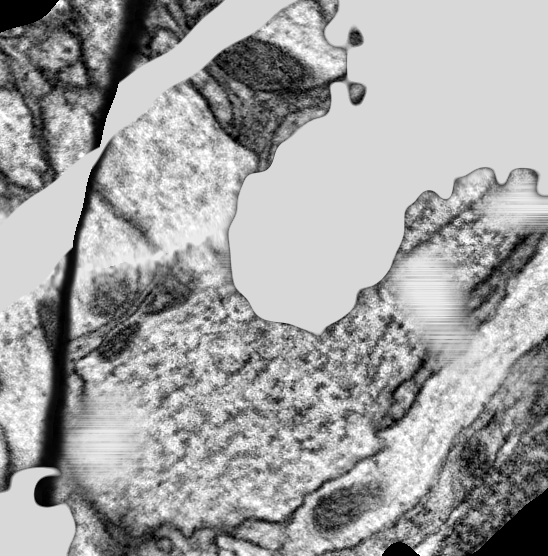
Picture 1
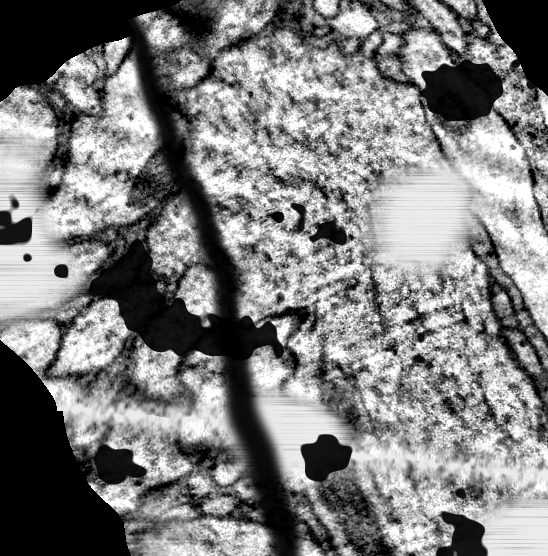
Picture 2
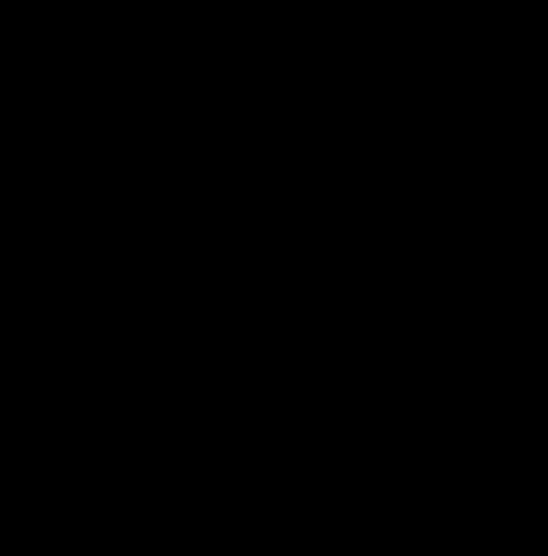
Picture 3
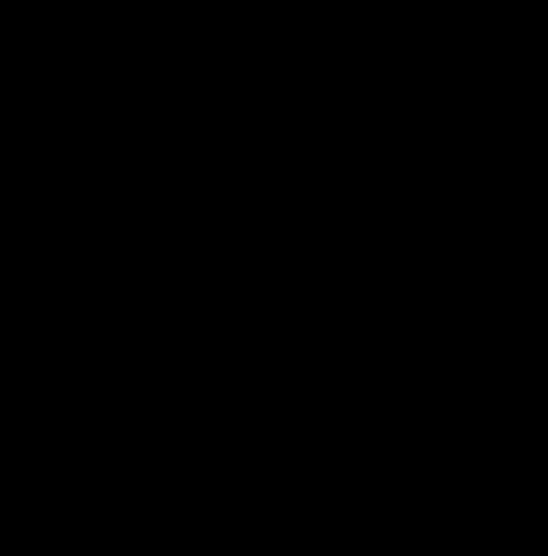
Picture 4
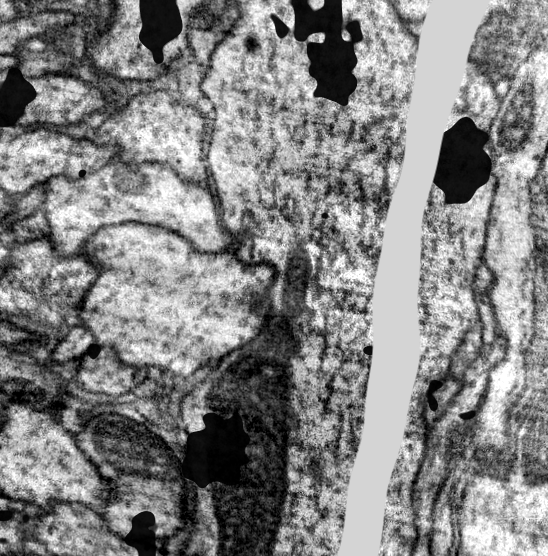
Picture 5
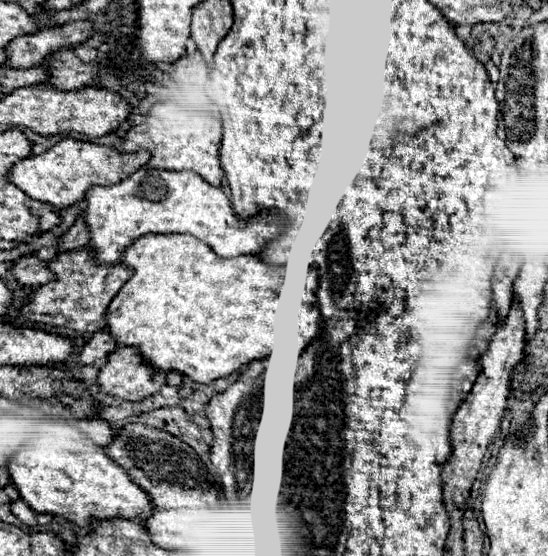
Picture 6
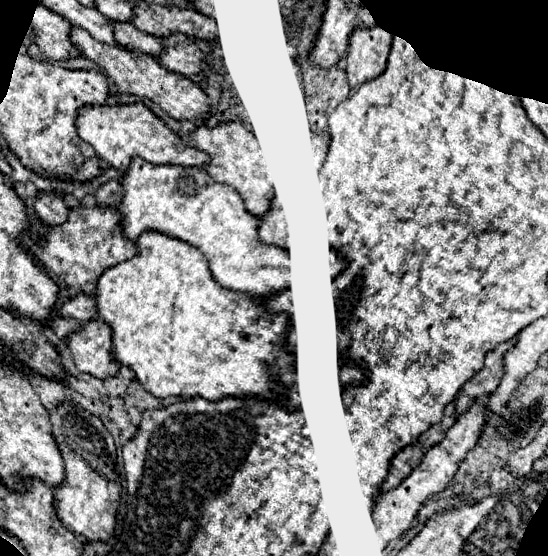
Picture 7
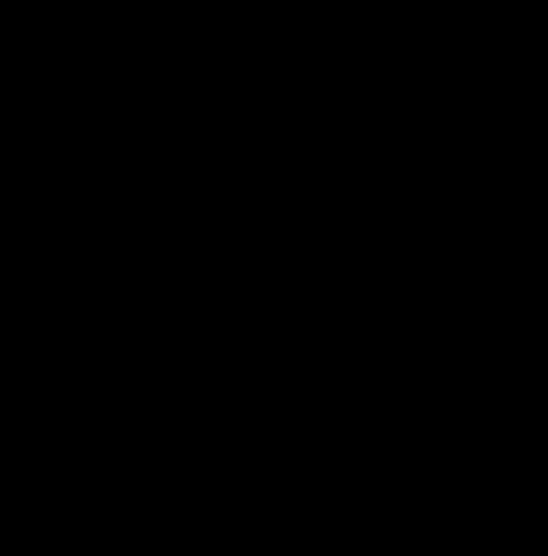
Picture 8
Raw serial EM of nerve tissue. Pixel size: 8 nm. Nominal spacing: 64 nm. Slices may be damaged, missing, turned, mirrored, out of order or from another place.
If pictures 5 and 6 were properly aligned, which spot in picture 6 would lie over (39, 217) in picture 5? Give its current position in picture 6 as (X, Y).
(73, 230)

